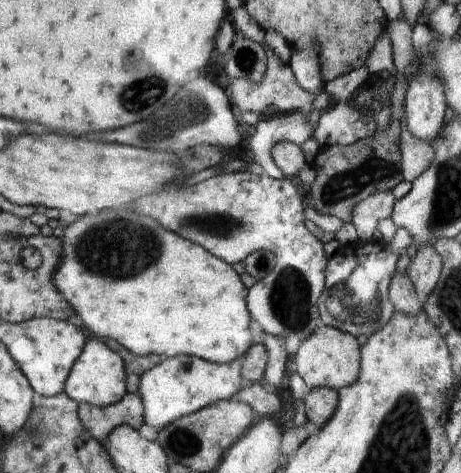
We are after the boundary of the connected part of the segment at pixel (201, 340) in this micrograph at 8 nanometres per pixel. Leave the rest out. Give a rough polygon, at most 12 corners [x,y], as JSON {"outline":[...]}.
{"outline":[[115,208],[51,276],[84,329],[222,365],[253,339],[231,265]]}

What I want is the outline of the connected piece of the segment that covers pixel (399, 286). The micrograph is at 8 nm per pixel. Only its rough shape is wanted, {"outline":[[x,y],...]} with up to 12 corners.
{"outline":[[405,271],[388,290],[395,312],[416,316],[423,304]]}

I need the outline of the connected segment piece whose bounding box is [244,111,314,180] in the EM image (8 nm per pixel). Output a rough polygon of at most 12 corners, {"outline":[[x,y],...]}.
{"outline":[[301,111],[259,120],[245,145],[266,176],[286,178],[273,161],[274,144],[314,136]]}

